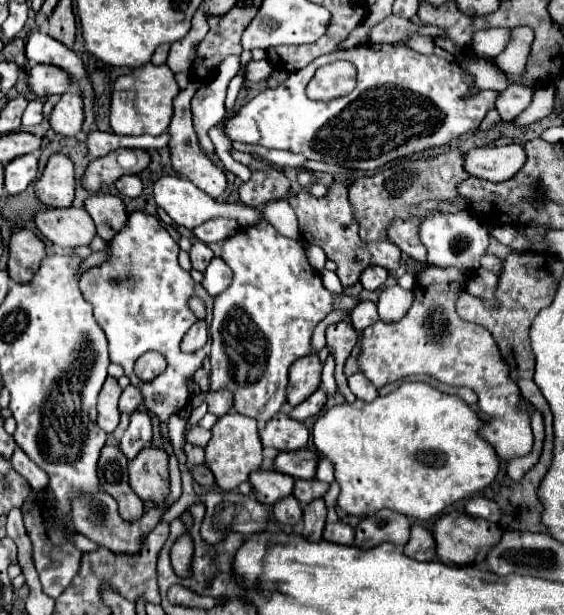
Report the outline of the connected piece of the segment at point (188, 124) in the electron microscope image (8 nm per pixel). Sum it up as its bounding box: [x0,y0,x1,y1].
[167,80,227,198]

